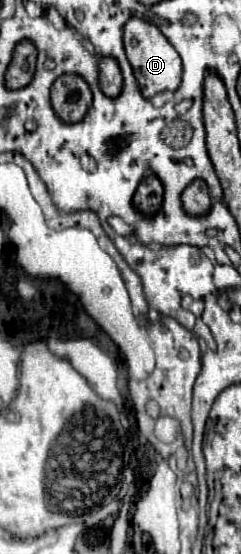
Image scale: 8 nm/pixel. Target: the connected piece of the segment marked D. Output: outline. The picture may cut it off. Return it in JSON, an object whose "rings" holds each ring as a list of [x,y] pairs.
{"rings":[[[130,18],[124,24],[124,50],[128,56],[128,62],[134,70],[134,76],[138,80],[140,92],[144,98],[152,98],[158,92],[170,90],[174,92],[182,82],[182,60],[178,52],[172,48],[172,44],[164,38],[164,34],[158,30],[158,26],[142,20],[142,18]]]}

